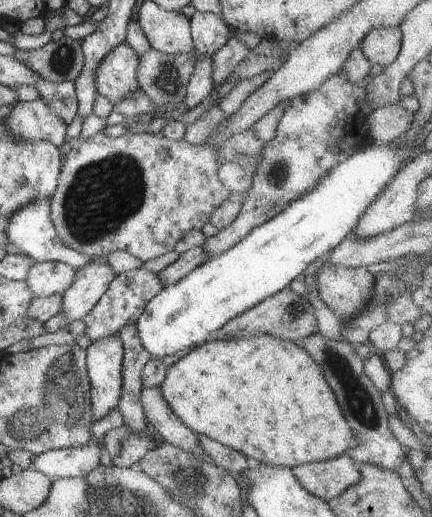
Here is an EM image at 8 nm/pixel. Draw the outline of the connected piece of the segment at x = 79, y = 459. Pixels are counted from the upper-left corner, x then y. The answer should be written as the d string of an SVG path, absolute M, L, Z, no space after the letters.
M97 441L95 444L78 448L47 450L33 456L29 468L41 472L52 482L59 478L85 477L99 465L102 447L103 445Z

